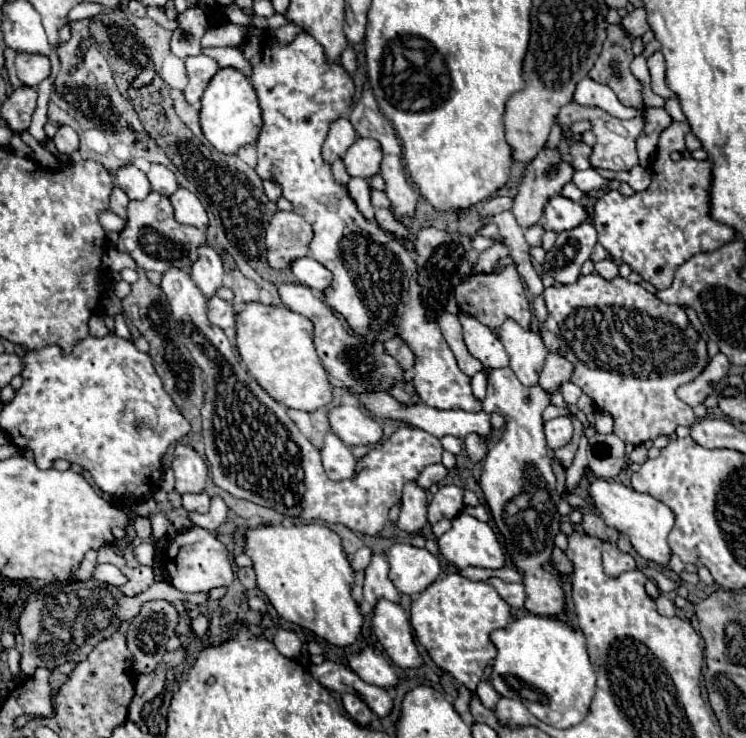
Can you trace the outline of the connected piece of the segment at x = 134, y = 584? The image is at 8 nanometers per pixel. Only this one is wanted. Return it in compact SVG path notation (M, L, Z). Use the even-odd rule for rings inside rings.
M142 565L140 567L134 567L134 569L124 567L122 573L128 577L128 581L118 587L122 593L130 593L130 595L132 593L140 593L140 591L148 589L148 585L154 583L152 567L142 567Z

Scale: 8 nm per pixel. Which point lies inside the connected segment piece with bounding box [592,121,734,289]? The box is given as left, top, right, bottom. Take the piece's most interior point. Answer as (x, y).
(654, 231)

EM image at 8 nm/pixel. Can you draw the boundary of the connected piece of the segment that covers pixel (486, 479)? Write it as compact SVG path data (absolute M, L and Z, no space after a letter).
M510 367L504 369L490 369L488 371L488 383L486 396L482 401L482 410L488 413L500 413L506 419L506 433L504 437L490 447L486 459L484 459L484 467L482 467L482 477L480 477L480 487L482 493L486 497L486 503L492 511L492 517L496 521L496 527L500 529L502 537L504 537L504 547L514 563L514 567L522 573L522 583L526 587L526 603L524 609L528 609L534 615L558 615L564 607L564 591L560 587L560 583L556 581L556 577L548 571L542 569L542 565L536 565L536 549L532 549L530 553L530 543L544 543L548 541L550 545L554 543L552 539L558 535L558 521L560 515L556 511L556 503L560 501L560 495L556 493L556 477L552 473L550 467L550 453L546 447L546 439L544 439L544 423L542 423L542 409L550 405L550 395L544 393L540 389L540 385L534 387L524 387L516 375L512 373Z

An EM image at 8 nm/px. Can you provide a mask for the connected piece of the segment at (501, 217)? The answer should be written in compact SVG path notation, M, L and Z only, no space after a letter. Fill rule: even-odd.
M502 211L498 215L492 217L492 221L498 225L500 229L500 237L504 239L504 243L510 247L510 255L522 275L522 279L526 281L528 289L532 295L542 295L544 291L544 285L540 281L540 275L536 273L536 269L532 267L532 261L530 261L530 247L524 239L524 231L518 227L516 219L514 219L514 213L512 211Z

